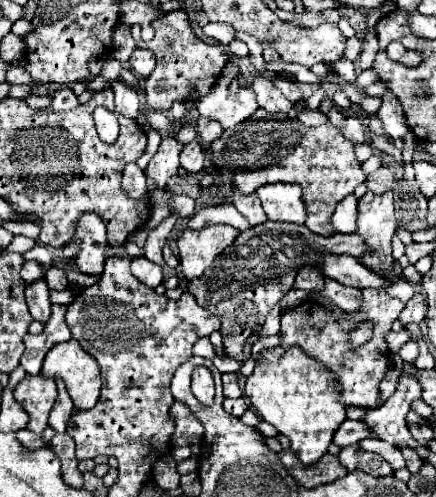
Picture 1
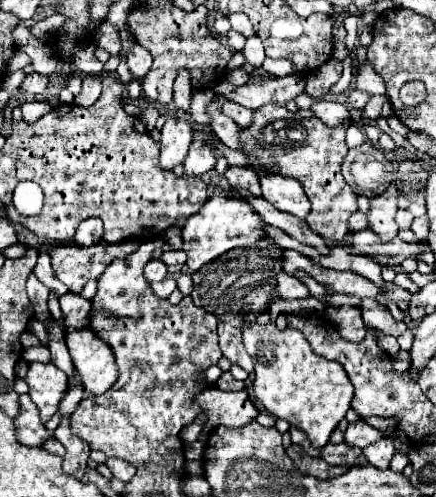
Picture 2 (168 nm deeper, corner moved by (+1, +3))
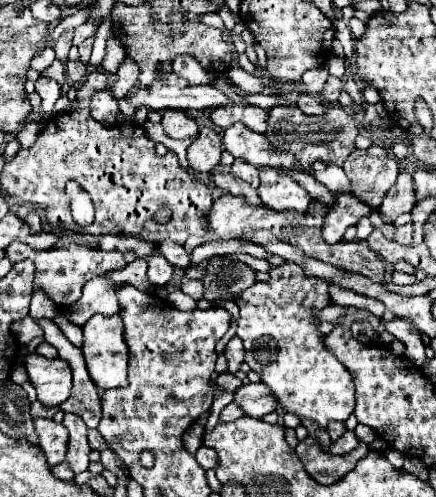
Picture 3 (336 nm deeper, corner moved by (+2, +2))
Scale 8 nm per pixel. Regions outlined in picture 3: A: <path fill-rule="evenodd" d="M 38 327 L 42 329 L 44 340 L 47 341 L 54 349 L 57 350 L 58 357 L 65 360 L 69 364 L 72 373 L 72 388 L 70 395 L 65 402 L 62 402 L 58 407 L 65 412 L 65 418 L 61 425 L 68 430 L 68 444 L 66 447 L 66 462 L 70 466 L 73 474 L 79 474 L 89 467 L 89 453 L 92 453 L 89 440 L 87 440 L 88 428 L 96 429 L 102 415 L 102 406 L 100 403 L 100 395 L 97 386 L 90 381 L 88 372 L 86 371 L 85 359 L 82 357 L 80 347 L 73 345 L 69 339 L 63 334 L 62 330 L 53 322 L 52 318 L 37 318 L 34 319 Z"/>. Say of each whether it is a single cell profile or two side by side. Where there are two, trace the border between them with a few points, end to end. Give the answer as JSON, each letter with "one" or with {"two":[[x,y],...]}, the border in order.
{"A":{"two":[[66,413],[75,413],[88,427]]}}

